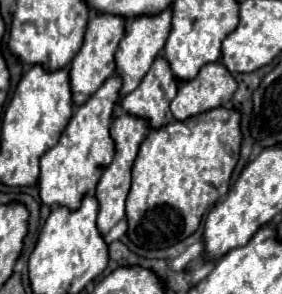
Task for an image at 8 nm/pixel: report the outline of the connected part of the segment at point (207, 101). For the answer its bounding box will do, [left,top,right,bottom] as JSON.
[170,63,236,121]

